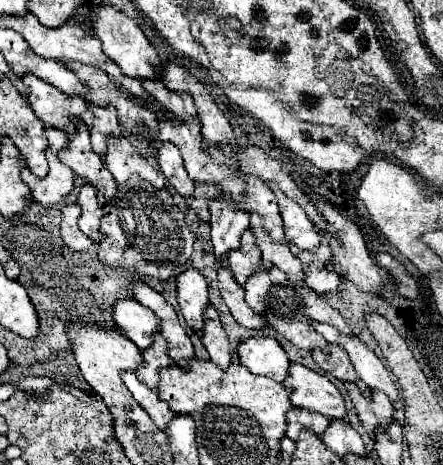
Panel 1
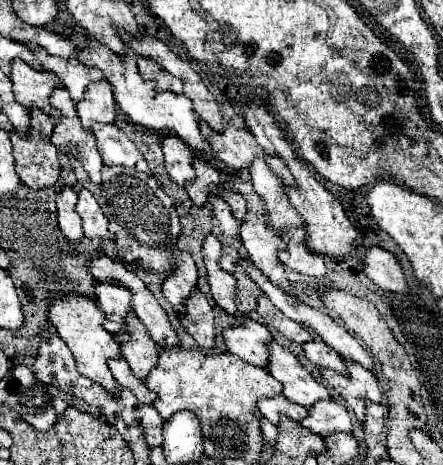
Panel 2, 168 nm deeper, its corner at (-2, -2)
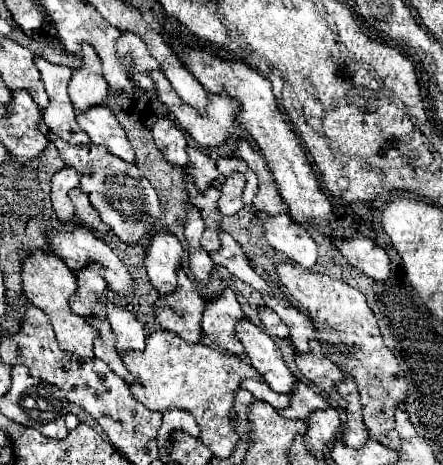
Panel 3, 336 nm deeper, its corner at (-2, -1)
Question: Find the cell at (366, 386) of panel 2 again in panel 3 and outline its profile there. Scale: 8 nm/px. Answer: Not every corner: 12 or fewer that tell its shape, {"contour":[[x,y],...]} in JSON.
{"contour":[[310,342],[310,353],[296,353],[302,377],[330,399],[344,371],[324,357],[322,345]]}

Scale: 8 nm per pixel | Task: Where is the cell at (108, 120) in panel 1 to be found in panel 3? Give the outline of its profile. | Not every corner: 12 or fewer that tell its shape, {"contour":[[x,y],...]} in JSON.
{"contour":[[90,43],[68,85],[78,111],[100,105],[108,83]]}

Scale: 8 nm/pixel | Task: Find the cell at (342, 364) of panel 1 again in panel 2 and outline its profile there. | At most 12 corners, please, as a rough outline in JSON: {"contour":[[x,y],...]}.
{"contour":[[314,334],[304,344],[304,354],[312,364],[330,368],[344,376],[346,362],[334,348]]}

